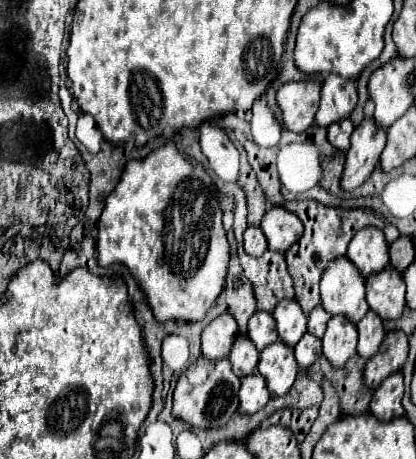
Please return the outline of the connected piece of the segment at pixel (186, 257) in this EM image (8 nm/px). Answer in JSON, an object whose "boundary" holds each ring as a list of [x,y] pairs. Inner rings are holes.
{"boundary":[[[167,143],[167,145],[151,151],[145,159],[135,159],[135,161],[129,161],[125,165],[121,181],[113,189],[113,193],[107,197],[105,209],[103,209],[103,213],[99,217],[99,223],[97,223],[97,261],[99,261],[101,267],[109,267],[113,263],[123,263],[131,271],[131,275],[137,279],[137,283],[141,285],[141,289],[147,297],[147,303],[149,303],[149,307],[151,307],[151,311],[153,311],[153,315],[159,323],[165,323],[169,319],[173,319],[173,321],[179,321],[179,319],[181,321],[201,321],[205,317],[205,313],[211,309],[211,305],[215,303],[215,299],[219,297],[219,293],[223,291],[227,265],[229,265],[229,243],[227,243],[227,237],[225,237],[221,215],[223,215],[223,211],[219,207],[217,189],[215,189],[209,173],[203,169],[201,163],[195,165],[183,153],[179,153],[175,143]]]}

